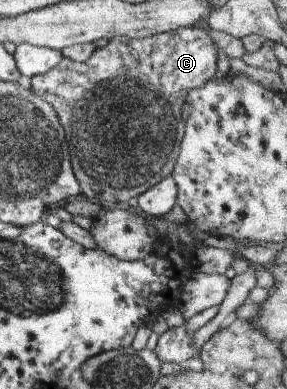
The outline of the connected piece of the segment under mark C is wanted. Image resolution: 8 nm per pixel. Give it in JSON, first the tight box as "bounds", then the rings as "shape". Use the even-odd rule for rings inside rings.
{"bounds":[27,25,219,202],"shape":[[[196,25],[193,27],[177,28],[177,30],[163,32],[143,39],[117,36],[109,41],[106,46],[103,46],[103,48],[96,48],[85,62],[77,62],[63,57],[62,62],[51,68],[49,72],[36,75],[27,81],[35,95],[41,96],[42,100],[53,106],[61,125],[64,127],[66,140],[70,144],[72,170],[76,180],[79,182],[82,190],[81,194],[84,198],[89,199],[97,196],[97,190],[95,190],[97,182],[113,182],[113,196],[117,194],[117,202],[127,202],[131,198],[139,197],[143,192],[147,192],[151,186],[155,186],[157,182],[161,182],[163,178],[171,175],[173,166],[175,166],[175,162],[177,161],[179,144],[181,144],[183,134],[185,134],[185,121],[182,116],[185,94],[191,88],[201,88],[203,84],[207,84],[211,78],[216,76],[219,51],[219,46],[213,41],[213,36],[205,28]]]}

